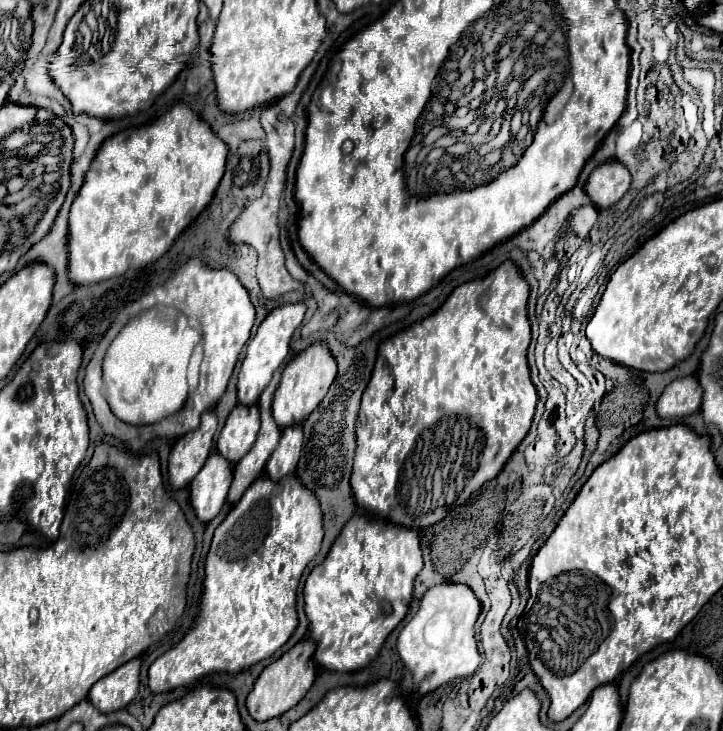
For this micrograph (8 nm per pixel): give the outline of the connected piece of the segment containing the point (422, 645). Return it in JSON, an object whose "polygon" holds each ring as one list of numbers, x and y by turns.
{"polygon":[[466,584,432,586,420,600,420,610,398,636,398,654,404,666,414,674,420,694,432,692,454,678,472,676,476,672,482,662,474,636,478,616,480,602]]}

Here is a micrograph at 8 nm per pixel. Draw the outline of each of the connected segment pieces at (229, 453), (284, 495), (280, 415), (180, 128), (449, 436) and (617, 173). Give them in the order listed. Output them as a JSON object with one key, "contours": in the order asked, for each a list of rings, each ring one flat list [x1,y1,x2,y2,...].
{"contours":[[[236,404,218,436,218,442,216,442,218,452,224,458,228,458,232,464,240,462,240,458,256,442,258,428,260,428,258,406,256,404,252,406]],[[294,474,282,478,280,482,272,482,270,478,258,478,252,482,240,502,228,512,214,532,204,568,206,578,200,616,194,628,174,648,162,654,148,670,152,692,168,692,212,672,236,674,278,652,298,626,296,588,306,566,320,552,322,534,320,502,316,502,314,494,308,494,308,488]],[[324,340,314,342,304,352,300,352,296,358,292,358,282,372,282,382,280,382,280,386,274,394,274,402,272,402,272,416,274,416,276,424,280,428,302,424,304,418,308,418,308,414,322,402,322,398,328,392,334,378,336,378,336,360]],[[182,102,174,104,172,110,145,126,128,128,110,136,100,146,90,170,86,172,84,186,70,208,70,280,74,284,98,284,160,260,174,240,210,204,224,174,226,154,226,142,220,140,212,128]],[[506,260,486,278,470,280,470,282,454,288,452,294,446,298,446,302,440,306,440,310,436,310,432,316,424,318,422,322,416,322,414,326,385,339,378,346,376,370,372,370,372,378,364,390,362,406,358,412,358,418,360,418,358,428,356,428,356,444,358,446,356,446,352,478,350,478,354,498,360,508,378,512,400,526,422,530,426,526,440,522,450,512,450,508,460,506,462,504,460,498,470,496,484,482,498,476,498,472,508,462,510,454,526,438,530,424,532,424,534,410,536,410,536,402,538,402,538,392,530,380,530,370,528,370,528,360,526,360,526,350,530,344,530,322,526,316,526,304,528,304,528,282,524,280,524,276,520,274,516,264]],[[604,162,592,170,586,182,586,194,598,208,610,208,630,188,630,172,620,162]]]}

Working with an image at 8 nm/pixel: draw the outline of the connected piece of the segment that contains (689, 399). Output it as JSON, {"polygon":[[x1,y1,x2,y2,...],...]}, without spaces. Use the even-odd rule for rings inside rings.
{"polygon":[[684,376,666,386,658,400,660,418,678,418,688,416,700,410,702,390,700,382,694,376]]}

